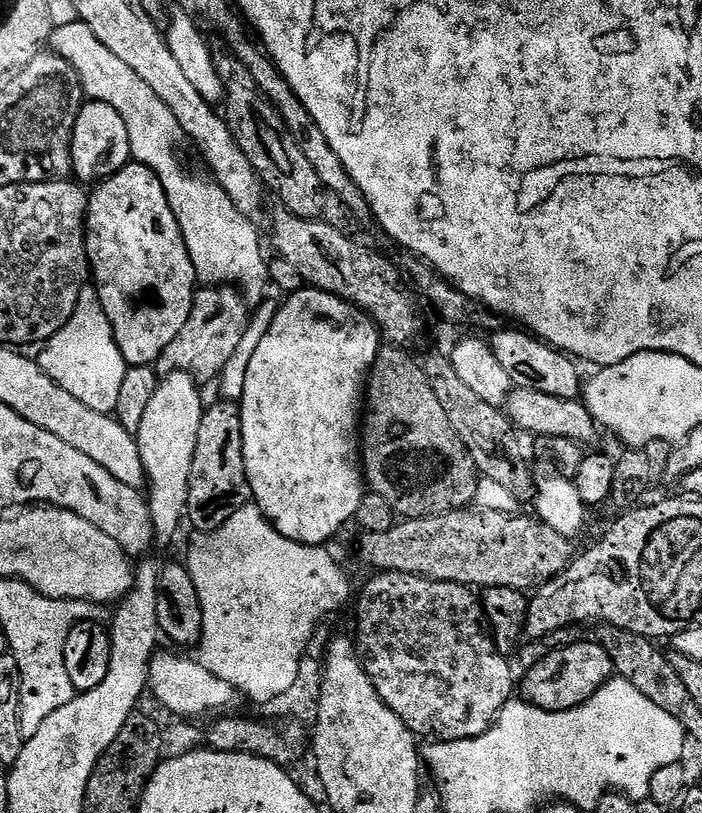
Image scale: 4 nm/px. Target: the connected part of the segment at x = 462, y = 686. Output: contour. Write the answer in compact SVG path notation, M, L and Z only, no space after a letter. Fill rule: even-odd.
M380 572L364 589L359 589L356 604L356 632L355 639L358 641L358 651L360 659L364 661L364 668L368 672L370 682L374 690L406 722L408 729L413 736L423 738L428 742L439 742L442 740L469 740L475 736L484 736L487 728L497 723L500 711L507 705L514 696L514 680L512 684L512 668L508 665L509 657L498 650L496 638L489 627L488 619L484 613L484 607L480 605L480 597L471 587L463 584L447 584L441 580L427 580L424 576L411 576L405 572Z

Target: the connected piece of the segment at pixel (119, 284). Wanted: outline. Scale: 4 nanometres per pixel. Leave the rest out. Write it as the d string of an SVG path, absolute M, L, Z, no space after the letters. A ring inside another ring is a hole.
M130 162L122 170L115 172L113 176L109 176L97 188L100 189L96 193L93 191L88 197L88 215L86 217L86 239L88 241L90 276L93 281L96 279L94 281L94 287L98 295L100 295L102 310L106 310L106 318L110 318L112 333L114 334L116 345L122 354L122 358L129 366L135 366L137 364L152 366L160 359L160 356L166 350L166 346L170 346L170 342L174 342L174 338L178 338L178 330L182 330L182 326L186 326L186 318L190 318L192 302L195 300L198 291L194 262L190 258L190 254L186 248L186 242L184 241L184 235L180 229L178 218L174 218L174 210L170 210L170 202L166 198L166 190L162 190L162 182L158 182L154 170L150 170L144 164Z

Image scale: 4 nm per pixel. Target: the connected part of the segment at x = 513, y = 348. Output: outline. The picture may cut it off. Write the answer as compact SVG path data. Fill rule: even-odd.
M508 326L505 332L497 331L496 337L491 337L490 343L494 350L494 356L510 374L513 385L526 390L542 390L542 394L554 394L554 398L577 399L582 392L582 379L577 361L573 357L563 353L551 344L532 335L527 330L521 330L516 326Z

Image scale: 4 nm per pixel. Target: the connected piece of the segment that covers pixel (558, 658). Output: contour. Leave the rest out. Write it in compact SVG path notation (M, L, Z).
M584 638L578 644L566 646L562 649L545 651L545 656L529 670L524 676L524 681L519 681L518 692L527 704L533 704L536 708L541 708L547 712L565 712L571 708L577 708L580 704L585 704L594 693L602 687L606 681L613 679L614 669L610 654L598 642L592 644Z

